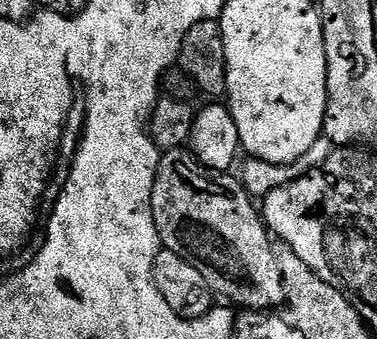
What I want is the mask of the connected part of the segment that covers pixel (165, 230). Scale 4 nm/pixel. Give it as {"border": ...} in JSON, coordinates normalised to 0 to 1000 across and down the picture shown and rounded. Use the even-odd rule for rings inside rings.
{"border":[[[496,434],[448,437],[427,457],[403,563],[403,628],[427,723],[462,737],[472,761],[493,761],[546,820],[565,864],[576,876],[597,873],[607,900],[637,914],[711,920],[756,894],[753,823],[732,770],[735,735],[721,735],[724,699],[682,605],[676,614],[668,602],[676,602],[671,581],[623,516],[536,490]]]}

